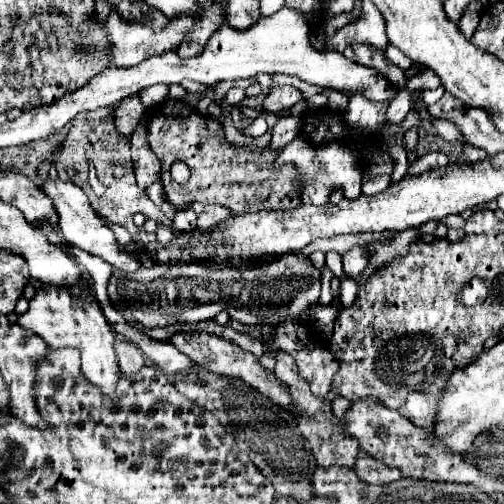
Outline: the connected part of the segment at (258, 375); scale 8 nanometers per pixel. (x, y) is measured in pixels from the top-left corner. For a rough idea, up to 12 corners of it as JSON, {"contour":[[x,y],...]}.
{"contour":[[202,330],[168,338],[198,366],[246,380],[290,408],[286,384],[236,342]]}

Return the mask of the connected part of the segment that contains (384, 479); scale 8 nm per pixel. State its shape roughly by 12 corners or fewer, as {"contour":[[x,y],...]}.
{"contour":[[358,452],[354,472],[368,484],[402,478],[398,468]]}

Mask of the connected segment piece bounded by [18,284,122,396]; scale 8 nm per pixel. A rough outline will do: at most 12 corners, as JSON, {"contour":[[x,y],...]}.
{"contour":[[36,288],[18,324],[50,348],[78,348],[80,370],[114,396],[114,332],[92,290]]}

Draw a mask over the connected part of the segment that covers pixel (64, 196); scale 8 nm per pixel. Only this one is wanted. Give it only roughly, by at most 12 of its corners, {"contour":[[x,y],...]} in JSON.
{"contour":[[40,180],[66,242],[138,270],[74,182]]}

